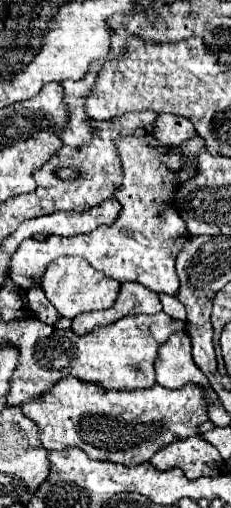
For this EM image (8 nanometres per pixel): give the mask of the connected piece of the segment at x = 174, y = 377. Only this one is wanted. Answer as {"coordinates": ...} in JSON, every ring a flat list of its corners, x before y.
{"coordinates":[[173,335,165,345,161,345,157,361,157,383,169,389,179,389,185,383,205,385,209,393,215,393,205,381,205,375,197,369,191,357,191,339,189,335]]}

